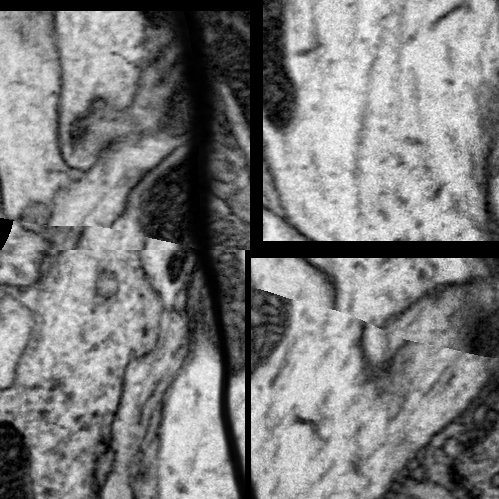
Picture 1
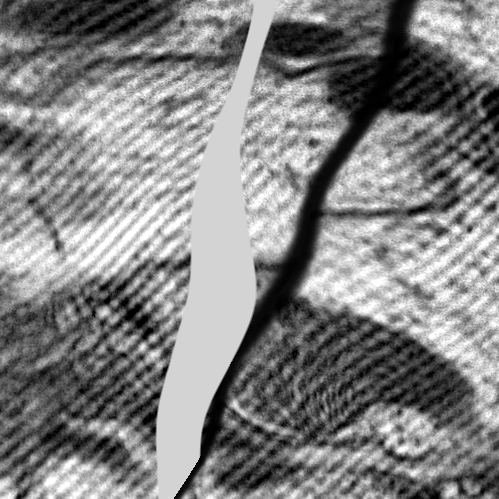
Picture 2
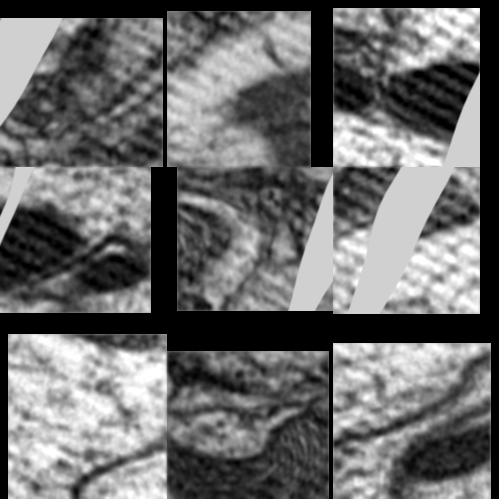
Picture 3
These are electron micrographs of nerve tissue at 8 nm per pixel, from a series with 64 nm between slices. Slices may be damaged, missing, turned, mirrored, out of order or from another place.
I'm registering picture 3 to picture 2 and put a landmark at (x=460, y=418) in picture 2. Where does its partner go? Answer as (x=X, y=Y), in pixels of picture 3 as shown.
(x=170, y=459)

